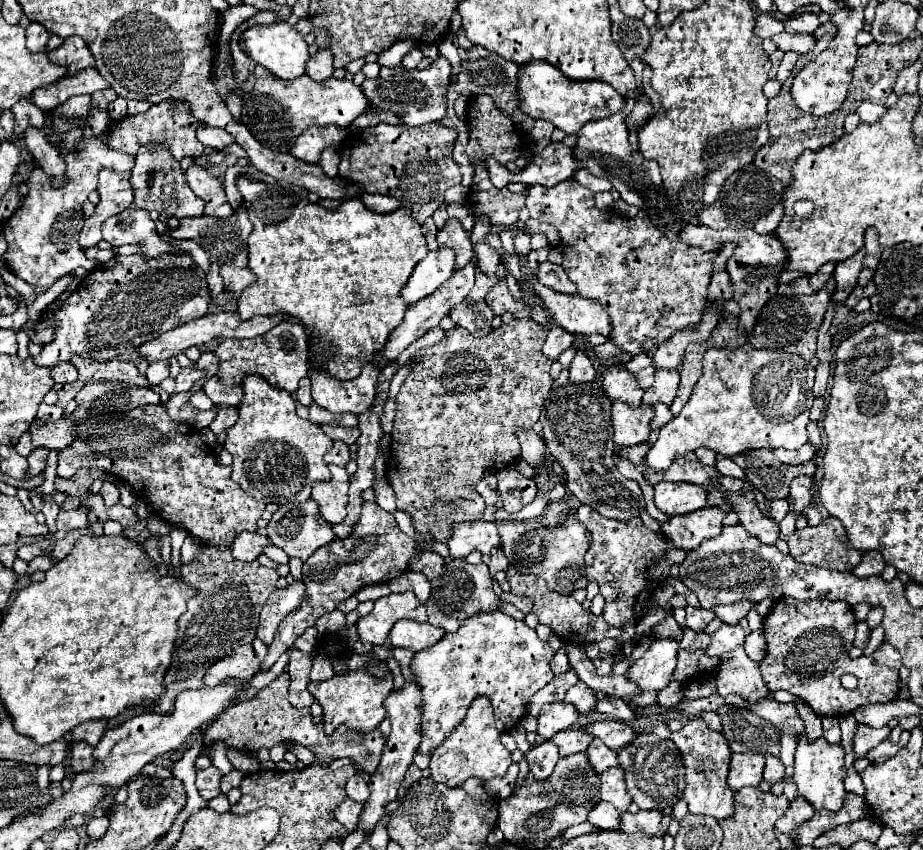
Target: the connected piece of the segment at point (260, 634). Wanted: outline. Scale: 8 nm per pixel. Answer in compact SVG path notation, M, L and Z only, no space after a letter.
M292 581L284 589L276 589L266 605L260 611L260 625L256 631L256 637L264 643L270 645L272 637L278 629L278 623L290 613L297 609L302 603L305 596L305 585L302 581Z

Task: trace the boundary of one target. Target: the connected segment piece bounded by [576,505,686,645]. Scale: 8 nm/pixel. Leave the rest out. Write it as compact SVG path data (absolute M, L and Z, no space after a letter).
M580 505L576 509L578 521L586 523L586 529L590 533L590 549L586 551L586 577L588 581L596 581L600 585L600 595L606 599L606 607L602 617L610 625L624 627L622 637L618 639L620 645L632 641L636 637L636 623L644 617L642 609L646 601L650 599L652 591L658 587L660 581L648 581L648 577L658 571L658 579L666 577L670 573L672 563L682 563L686 557L686 551L674 547L668 539L662 537L662 533L650 531L644 527L642 519L636 517L632 523L624 521L612 521L606 517L600 517L600 513L588 509L588 505Z

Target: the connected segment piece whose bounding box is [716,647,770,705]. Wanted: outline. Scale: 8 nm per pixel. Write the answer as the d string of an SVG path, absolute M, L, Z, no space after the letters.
M744 647L726 653L724 669L720 669L720 673L716 675L716 685L720 695L736 693L748 705L770 697L768 689L764 689L764 681L760 681L758 663L744 653Z

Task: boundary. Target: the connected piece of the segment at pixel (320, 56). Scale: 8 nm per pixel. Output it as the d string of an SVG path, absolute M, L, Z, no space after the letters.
M318 51L316 55L312 55L306 63L306 75L314 81L324 81L324 79L330 79L332 77L332 55L326 51Z

